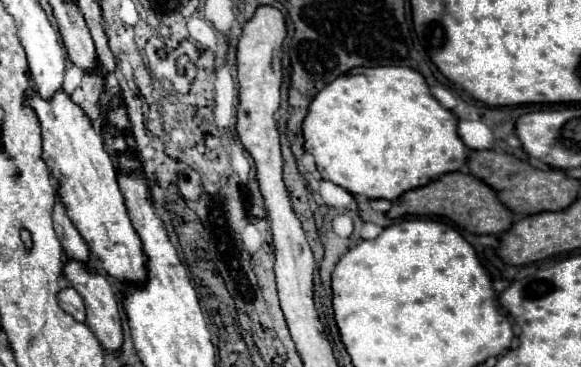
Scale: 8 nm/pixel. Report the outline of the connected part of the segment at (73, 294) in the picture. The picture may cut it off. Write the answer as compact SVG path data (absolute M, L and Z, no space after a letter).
M63 287L59 293L59 305L61 309L65 309L65 313L69 313L75 321L85 321L85 305L83 299L79 297L79 293L71 287Z

